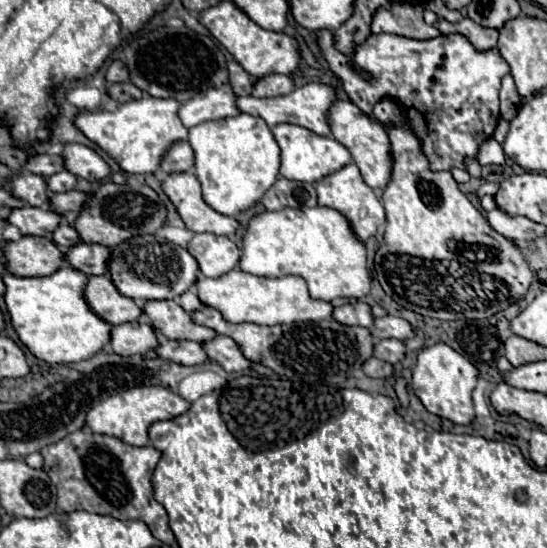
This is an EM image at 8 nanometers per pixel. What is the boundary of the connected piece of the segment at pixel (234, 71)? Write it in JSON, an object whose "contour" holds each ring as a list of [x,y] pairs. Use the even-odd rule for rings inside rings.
{"contour":[[[229,61],[229,83],[237,95],[251,95],[253,79],[237,61]]]}

